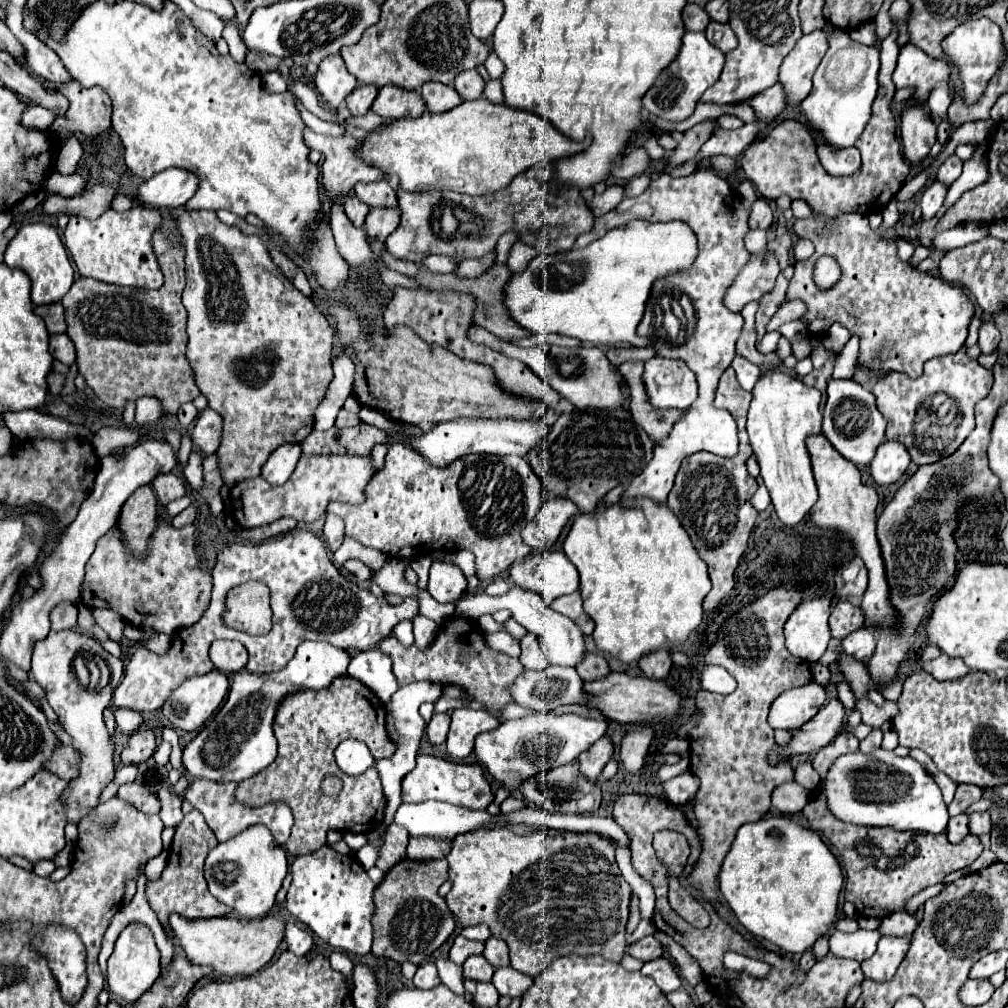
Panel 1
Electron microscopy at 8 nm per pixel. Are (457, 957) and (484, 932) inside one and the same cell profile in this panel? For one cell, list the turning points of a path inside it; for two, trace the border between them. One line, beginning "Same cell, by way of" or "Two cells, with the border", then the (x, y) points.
Two cells, with the border (461, 934), (462, 937), (466, 937), (466, 939), (485, 942)

